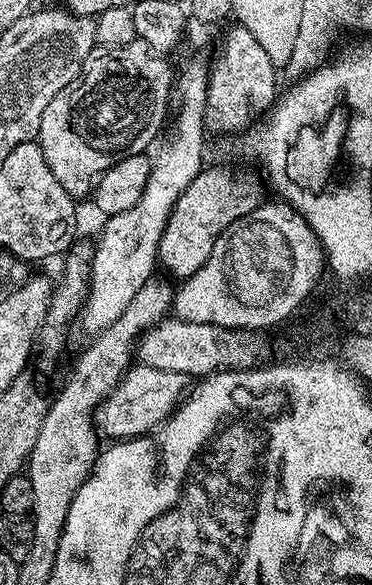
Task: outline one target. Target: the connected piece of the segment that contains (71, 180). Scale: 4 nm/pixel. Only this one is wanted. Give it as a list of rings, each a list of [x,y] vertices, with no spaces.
[[[139,40],[125,46],[100,48],[84,61],[82,72],[50,104],[46,104],[46,112],[42,112],[42,124],[38,141],[42,148],[42,156],[46,156],[46,164],[50,164],[50,172],[62,188],[74,200],[86,199],[96,188],[96,182],[114,164],[118,164],[127,154],[134,154],[135,146],[147,151],[151,142],[160,134],[164,126],[164,117],[169,117],[168,97],[174,94],[174,70],[168,67],[169,59],[159,54],[150,44]]]

